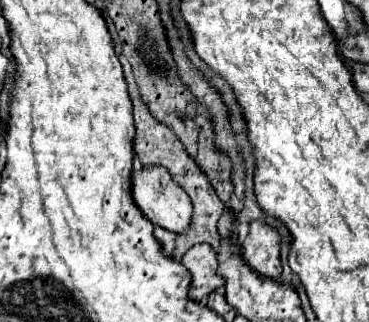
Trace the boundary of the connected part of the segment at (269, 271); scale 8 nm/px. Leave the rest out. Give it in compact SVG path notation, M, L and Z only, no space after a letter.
M252 222L242 244L242 260L260 276L278 280L282 272L278 232L262 222Z

